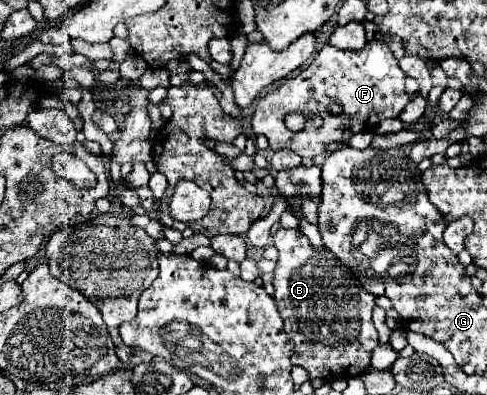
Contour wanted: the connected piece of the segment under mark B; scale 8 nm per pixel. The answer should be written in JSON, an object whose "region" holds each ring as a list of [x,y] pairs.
{"region":[[[278,229],[272,237],[280,253],[274,269],[274,301],[284,319],[284,329],[288,329],[288,337],[294,341],[292,365],[304,367],[312,379],[346,379],[362,375],[370,367],[372,351],[378,345],[378,331],[372,325],[376,297],[360,287],[352,271],[346,269],[342,261],[336,261],[328,249],[314,249],[300,229]]]}

